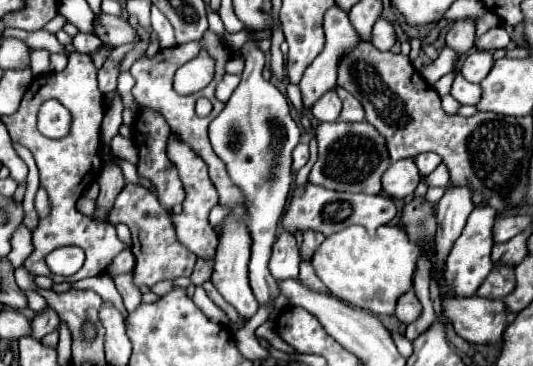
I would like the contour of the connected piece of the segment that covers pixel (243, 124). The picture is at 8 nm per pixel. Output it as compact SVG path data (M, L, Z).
M248 38L246 44L240 48L240 56L246 60L242 80L230 100L226 102L226 108L212 120L210 124L210 142L216 152L216 156L226 164L226 170L232 178L232 182L244 192L248 210L250 210L250 236L252 236L252 258L250 258L250 286L260 304L270 304L274 306L274 300L280 296L278 282L272 278L268 270L268 260L270 260L270 250L276 240L278 224L284 214L284 206L290 194L290 184L294 180L292 174L292 150L298 144L300 130L296 122L290 118L290 108L286 96L280 94L280 90L262 78L262 68L266 64L266 54L258 48L258 42L254 38Z

